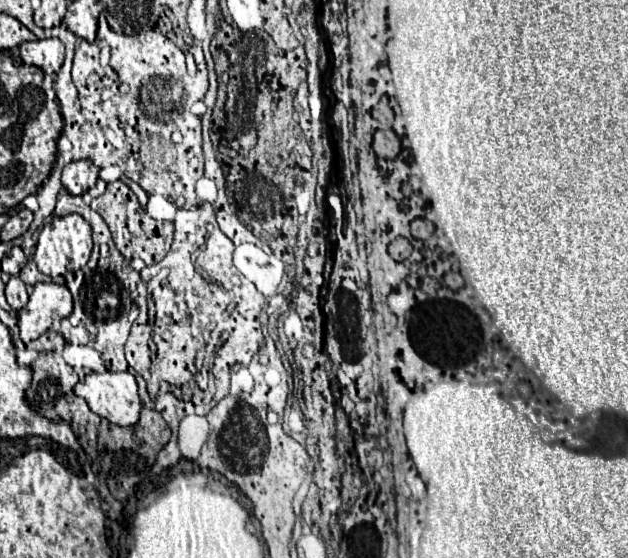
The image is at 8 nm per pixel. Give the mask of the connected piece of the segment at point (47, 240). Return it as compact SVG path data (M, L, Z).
M70 213L64 217L54 217L50 223L44 225L38 237L34 261L44 275L58 277L58 275L66 275L76 267L84 267L90 259L90 253L92 253L92 227L78 213Z

